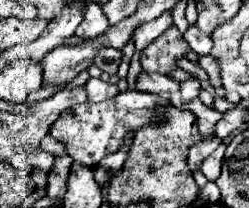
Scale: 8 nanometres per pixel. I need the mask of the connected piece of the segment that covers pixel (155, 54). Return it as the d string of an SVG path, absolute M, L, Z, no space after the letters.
M173 24L169 30L165 30L153 44L149 44L141 52L141 66L145 72L167 74L169 70L177 68L175 60L183 58L187 50L189 50L189 44L183 40L181 32Z

